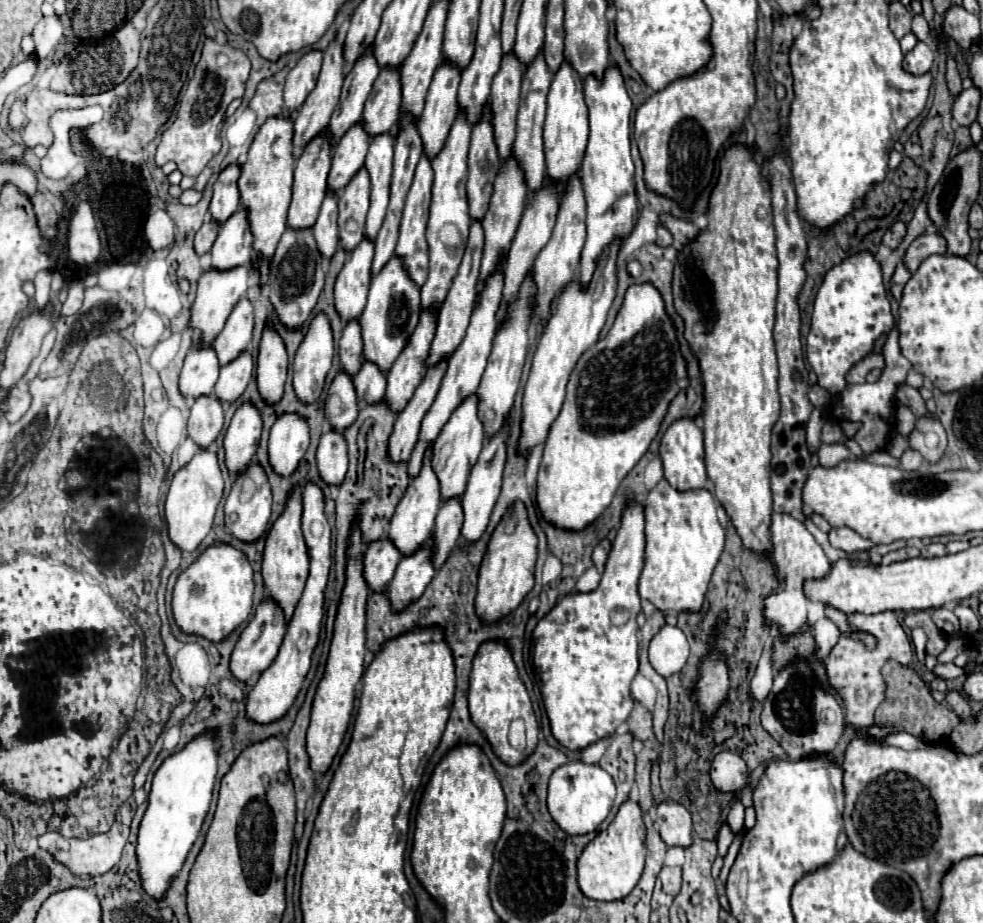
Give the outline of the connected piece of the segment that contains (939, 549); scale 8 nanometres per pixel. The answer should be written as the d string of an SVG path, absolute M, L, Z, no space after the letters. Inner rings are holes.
M931 543L931 545L925 545L921 547L921 555L923 557L943 557L947 551L945 551L945 545L943 543Z

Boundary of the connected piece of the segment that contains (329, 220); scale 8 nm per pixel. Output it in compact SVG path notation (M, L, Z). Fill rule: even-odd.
M327 191L323 199L319 217L313 225L313 233L323 257L331 259L339 247L339 229L337 229L337 191Z

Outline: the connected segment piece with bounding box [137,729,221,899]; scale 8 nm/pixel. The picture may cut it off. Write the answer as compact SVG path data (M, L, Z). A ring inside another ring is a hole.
M205 729L193 737L183 749L169 755L153 777L153 787L149 793L149 807L139 827L139 873L143 879L143 889L155 899L161 899L169 889L173 877L181 871L189 849L199 837L203 819L211 805L211 793L217 775L219 761L219 731Z

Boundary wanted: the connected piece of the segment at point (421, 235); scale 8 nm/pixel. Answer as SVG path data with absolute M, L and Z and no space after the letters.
M423 153L423 157L419 159L419 165L415 169L415 177L413 177L413 185L407 193L407 201L405 201L405 209L403 209L403 219L401 219L401 227L399 227L399 243L395 253L403 257L411 279L421 287L427 281L427 273L429 273L429 251L427 251L427 241L425 241L425 229L427 229L427 219L429 219L429 203L431 203L431 185L433 185L433 169L431 169L431 161L429 157Z

